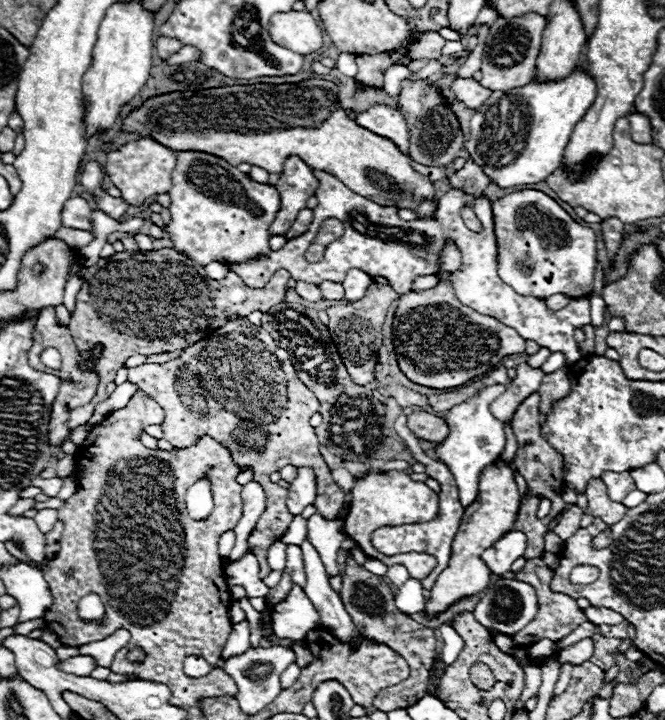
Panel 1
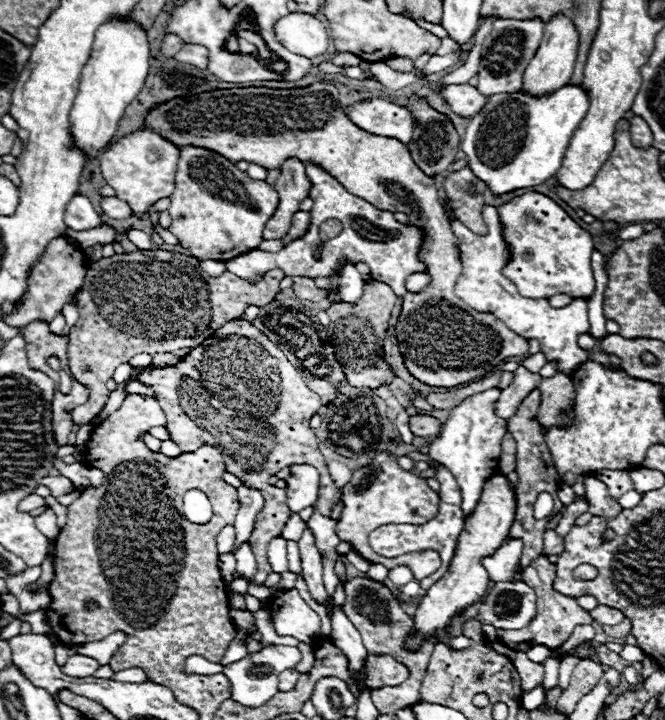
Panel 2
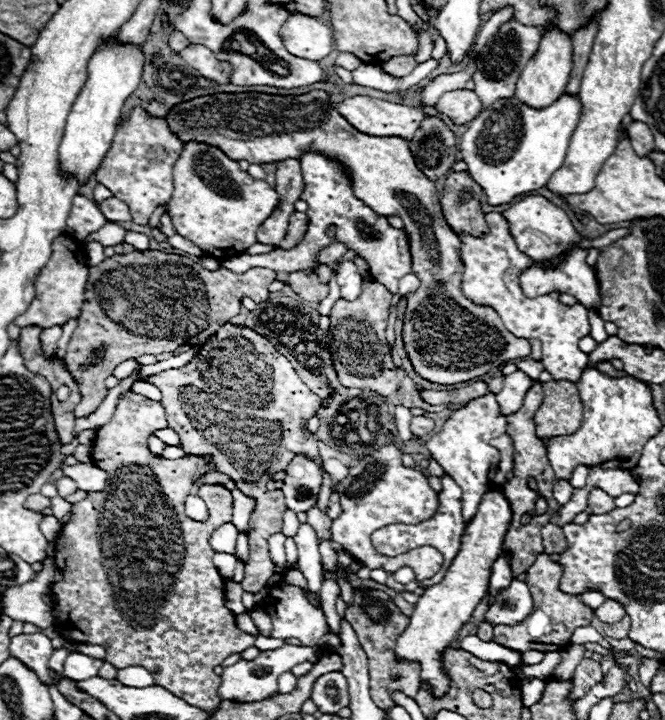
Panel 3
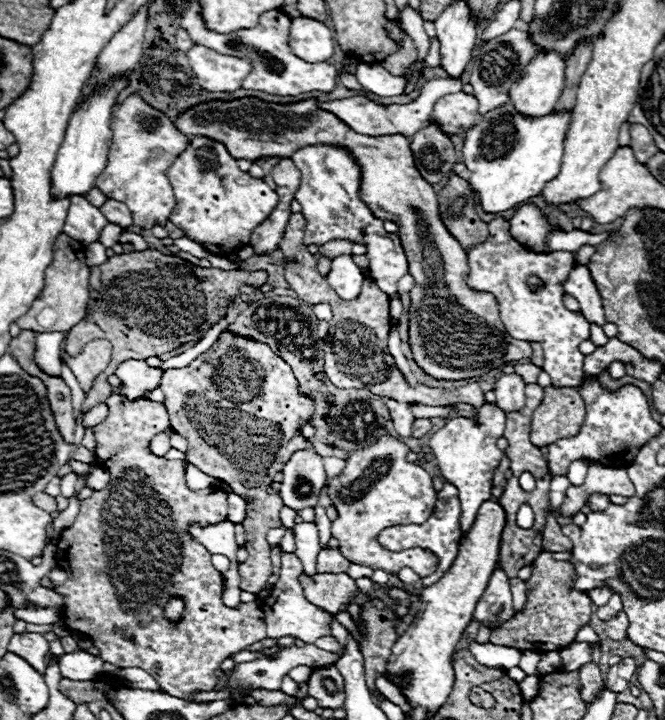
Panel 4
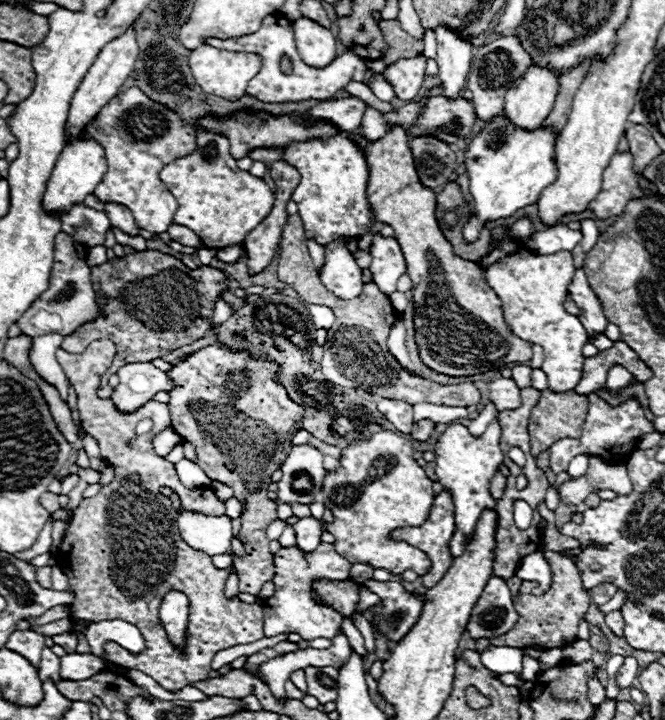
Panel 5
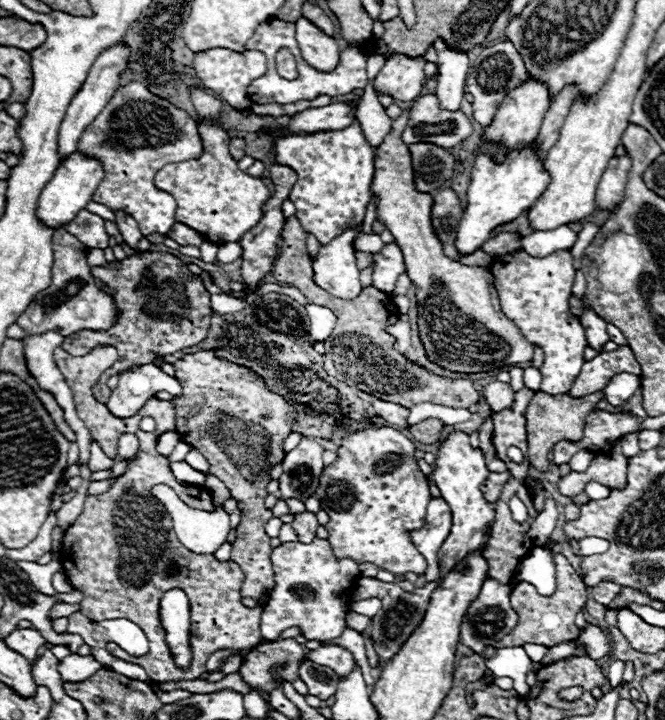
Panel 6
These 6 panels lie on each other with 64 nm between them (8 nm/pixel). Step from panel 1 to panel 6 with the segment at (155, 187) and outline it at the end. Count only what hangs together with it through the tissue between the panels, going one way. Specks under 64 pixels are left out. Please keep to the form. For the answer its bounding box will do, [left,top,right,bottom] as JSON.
[76,82,204,236]

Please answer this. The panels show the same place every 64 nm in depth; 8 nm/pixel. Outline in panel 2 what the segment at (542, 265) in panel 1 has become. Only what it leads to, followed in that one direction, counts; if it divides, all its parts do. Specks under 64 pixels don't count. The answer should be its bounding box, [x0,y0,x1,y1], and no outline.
[498,192,594,300]

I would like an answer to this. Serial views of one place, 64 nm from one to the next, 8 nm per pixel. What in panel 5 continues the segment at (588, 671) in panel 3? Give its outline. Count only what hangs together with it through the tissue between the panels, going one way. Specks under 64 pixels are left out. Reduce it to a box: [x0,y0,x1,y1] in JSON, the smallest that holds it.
[588,678,606,704]

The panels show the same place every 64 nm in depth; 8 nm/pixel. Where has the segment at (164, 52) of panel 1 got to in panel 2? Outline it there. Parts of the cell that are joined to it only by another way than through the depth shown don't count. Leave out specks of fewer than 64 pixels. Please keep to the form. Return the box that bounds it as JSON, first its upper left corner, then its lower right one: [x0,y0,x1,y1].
[162,34,186,56]

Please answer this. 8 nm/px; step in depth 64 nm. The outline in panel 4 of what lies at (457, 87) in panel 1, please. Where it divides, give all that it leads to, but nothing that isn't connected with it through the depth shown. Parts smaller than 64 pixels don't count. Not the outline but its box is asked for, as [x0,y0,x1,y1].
[428,92,480,138]

